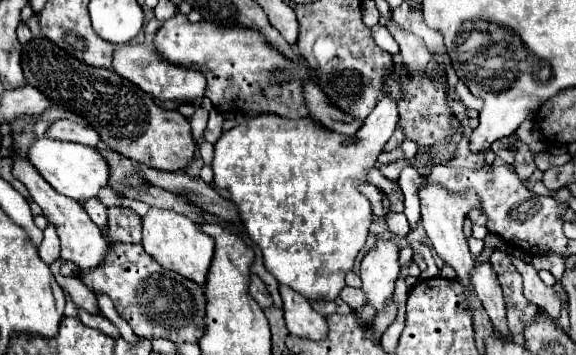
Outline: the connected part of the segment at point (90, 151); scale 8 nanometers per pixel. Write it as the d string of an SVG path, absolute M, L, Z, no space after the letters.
M37 139L27 151L29 161L35 165L35 169L51 183L51 187L75 201L87 201L91 197L97 197L99 189L109 183L109 165L101 157L101 153L87 145L77 143L65 143L65 141L53 141L53 139Z

